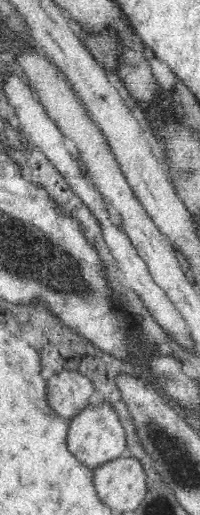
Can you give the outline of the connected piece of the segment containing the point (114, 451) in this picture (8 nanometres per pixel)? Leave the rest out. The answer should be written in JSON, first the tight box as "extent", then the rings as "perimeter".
{"extent":[68,403,131,468],"perimeter":[[[101,403],[95,407],[85,407],[68,422],[69,452],[77,457],[87,468],[97,468],[110,460],[116,459],[127,448],[131,439],[129,425],[119,420],[119,416],[109,403]]]}

